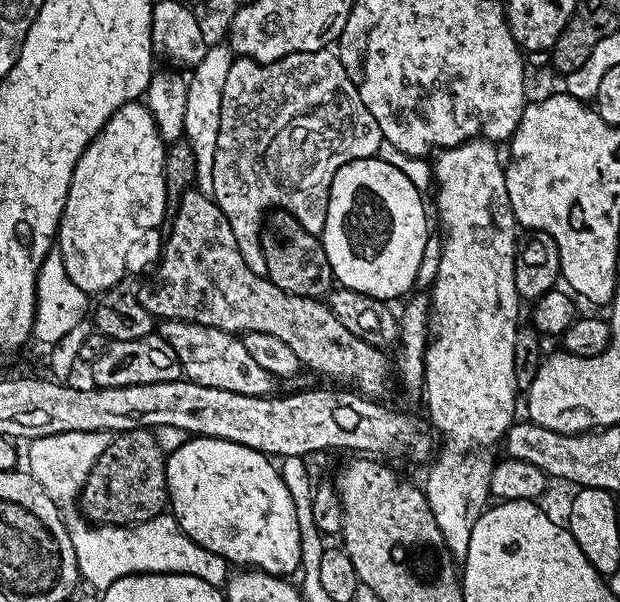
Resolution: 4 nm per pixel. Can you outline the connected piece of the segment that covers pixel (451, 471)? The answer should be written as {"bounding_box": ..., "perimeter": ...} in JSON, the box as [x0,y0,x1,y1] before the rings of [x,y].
{"bounding_box":[424,139,520,559],"perimeter":[[[475,139],[465,141],[464,144],[451,149],[441,150],[432,161],[432,177],[436,182],[436,189],[438,185],[438,217],[442,220],[443,231],[441,230],[441,232],[444,234],[444,240],[442,242],[442,254],[440,255],[440,267],[436,271],[436,279],[432,286],[432,336],[429,345],[426,347],[424,394],[426,393],[426,409],[430,412],[429,424],[437,432],[438,429],[442,432],[443,441],[440,441],[440,448],[429,466],[431,469],[430,474],[426,477],[424,492],[428,499],[428,507],[432,507],[432,515],[436,515],[436,527],[440,527],[440,535],[444,535],[444,543],[450,554],[456,559],[465,558],[468,543],[472,539],[472,527],[476,527],[476,519],[480,519],[480,515],[486,512],[488,508],[488,502],[491,500],[490,476],[496,464],[496,457],[490,454],[490,448],[497,441],[499,444],[505,438],[506,432],[510,430],[510,426],[515,424],[514,404],[517,401],[519,404],[520,401],[520,390],[516,383],[516,367],[512,367],[512,351],[516,347],[516,335],[520,328],[520,322],[518,322],[520,298],[516,291],[516,279],[514,278],[514,262],[516,260],[514,229],[516,230],[516,222],[508,199],[504,161],[503,158],[498,158],[498,149],[499,146],[493,141]]]}

